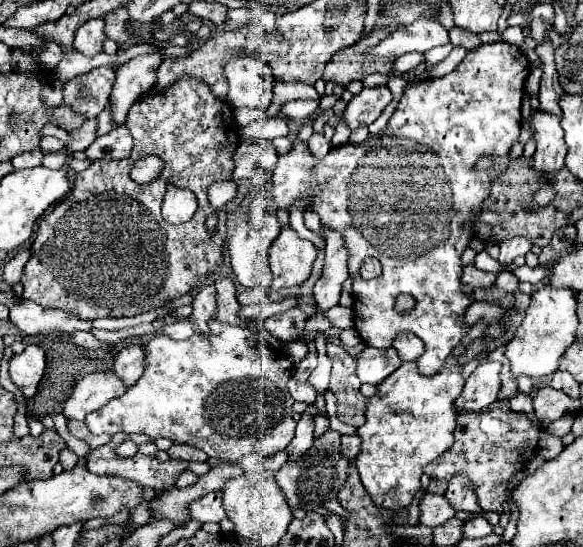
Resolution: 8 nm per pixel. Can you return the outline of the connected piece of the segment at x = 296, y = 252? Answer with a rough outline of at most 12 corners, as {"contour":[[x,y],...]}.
{"contour":[[291,226],[271,246],[271,290],[305,282],[317,248]]}

